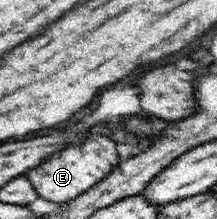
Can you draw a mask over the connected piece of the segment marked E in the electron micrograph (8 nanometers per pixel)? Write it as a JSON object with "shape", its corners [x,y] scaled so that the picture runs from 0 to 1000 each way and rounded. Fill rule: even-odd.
{"shape":[[[419,607],[401,644],[382,644],[373,662],[318,662],[309,680],[281,680],[281,699],[235,708],[217,735],[198,735],[198,753],[134,772],[134,790],[115,799],[143,817],[152,854],[198,909],[253,927],[309,927],[318,909],[346,909],[355,890],[452,840],[475,808],[512,790],[516,772],[530,772],[535,753],[548,753],[548,699],[530,671],[539,653],[521,635],[456,607]]]}

